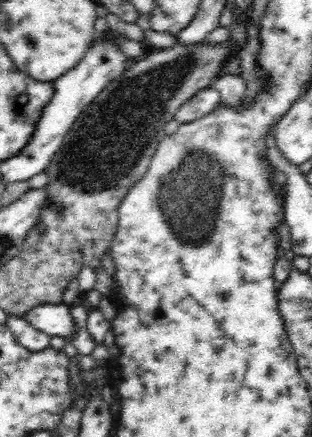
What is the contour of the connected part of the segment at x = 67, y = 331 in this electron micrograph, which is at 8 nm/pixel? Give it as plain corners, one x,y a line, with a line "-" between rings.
61,303
57,305
45,304
33,307
23,314
35,328
50,337
62,337
67,341
75,339
77,322
71,315
71,306

